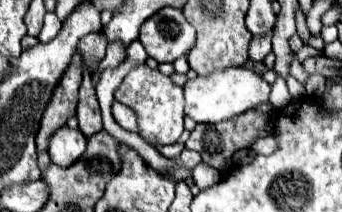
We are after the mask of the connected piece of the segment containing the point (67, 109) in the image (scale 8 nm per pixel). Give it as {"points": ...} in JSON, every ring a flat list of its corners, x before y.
{"points":[[75,51,71,58,71,64,63,72,59,84,53,90,53,96,43,112,41,126,37,132,37,150,47,150,47,140,49,136,59,128,65,126,67,118,75,114,77,108,77,90,81,86,81,76,83,76,83,56]]}

